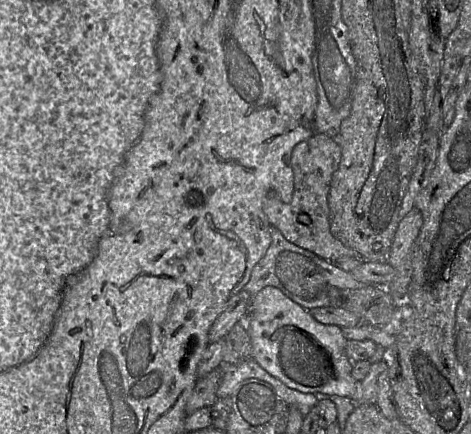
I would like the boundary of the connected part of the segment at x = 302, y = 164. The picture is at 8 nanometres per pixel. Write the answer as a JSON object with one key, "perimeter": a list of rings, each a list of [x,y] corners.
{"perimeter":[[[315,133],[293,148],[291,167],[294,191],[291,202],[283,203],[275,192],[269,192],[263,203],[263,211],[270,224],[289,242],[331,262],[341,257],[360,258],[358,252],[345,246],[331,233],[328,195],[332,176],[338,169],[340,160],[339,144],[325,133]]]}

